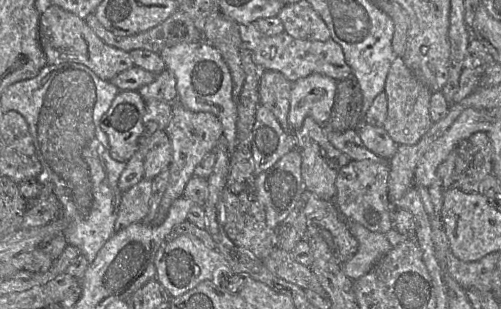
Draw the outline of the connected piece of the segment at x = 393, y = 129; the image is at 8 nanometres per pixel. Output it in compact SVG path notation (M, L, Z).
M396 56L386 77L384 92L387 96L387 116L383 128L398 145L416 144L433 124L429 111L432 91L411 72L402 57Z

